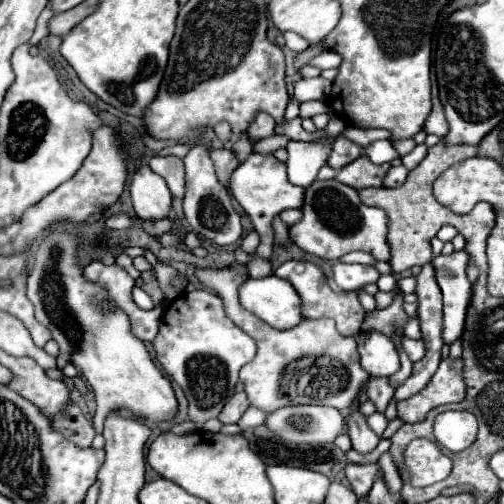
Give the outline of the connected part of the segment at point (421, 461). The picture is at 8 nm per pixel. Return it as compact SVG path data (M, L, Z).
M417 438L407 446L405 462L411 470L411 482L415 486L435 484L451 472L451 458L427 438Z

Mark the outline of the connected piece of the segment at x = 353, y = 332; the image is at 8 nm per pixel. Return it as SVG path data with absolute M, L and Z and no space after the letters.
M289 260L275 270L275 276L291 280L291 284L295 286L295 290L299 292L299 296L303 300L303 316L305 318L333 318L343 336L357 336L359 334L361 324L363 324L363 316L365 316L363 306L359 304L359 300L353 292L349 292L349 294L333 292L325 284L325 274L317 264L303 262L303 260Z

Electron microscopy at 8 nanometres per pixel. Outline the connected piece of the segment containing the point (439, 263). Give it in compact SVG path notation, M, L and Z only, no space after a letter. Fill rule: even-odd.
M447 254L433 258L435 278L443 292L443 340L453 344L463 334L465 314L471 300L471 282L465 274L469 256L467 254Z

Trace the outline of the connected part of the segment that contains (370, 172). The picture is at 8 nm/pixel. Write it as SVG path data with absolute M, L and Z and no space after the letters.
M361 156L355 162L341 168L335 178L355 190L369 188L369 186L377 188L383 184L383 176L387 174L389 168L391 168L391 164L371 164L371 160L367 160L367 156Z

